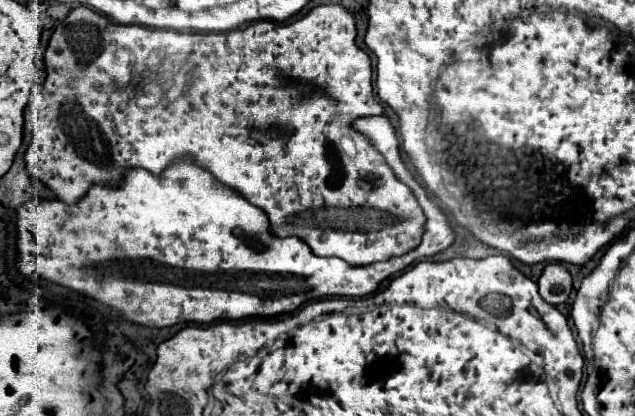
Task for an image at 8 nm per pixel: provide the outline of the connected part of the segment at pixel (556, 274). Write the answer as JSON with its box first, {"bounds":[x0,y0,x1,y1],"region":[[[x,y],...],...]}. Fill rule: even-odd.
{"bounds":[537,264,573,304],"region":[[[547,264],[537,284],[539,284],[541,298],[549,304],[565,302],[573,288],[571,276],[563,264]]]}

